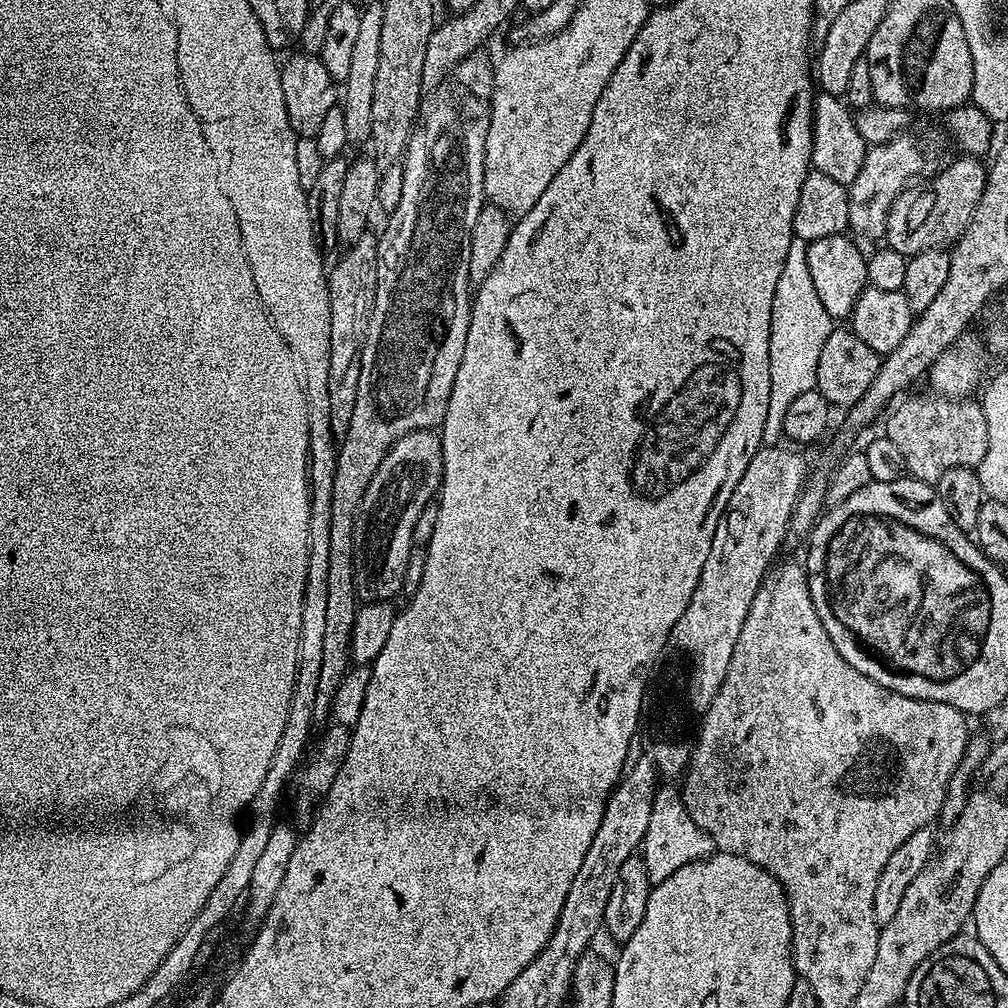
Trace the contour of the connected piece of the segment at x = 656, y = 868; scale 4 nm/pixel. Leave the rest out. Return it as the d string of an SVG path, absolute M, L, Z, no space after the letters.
M661 787L656 793L652 803L652 813L650 814L650 826L646 826L644 843L642 845L642 855L646 862L646 874L653 885L658 885L674 870L682 870L695 860L702 860L705 856L713 855L714 845L710 834L690 818L690 814L684 805L683 795L672 788Z

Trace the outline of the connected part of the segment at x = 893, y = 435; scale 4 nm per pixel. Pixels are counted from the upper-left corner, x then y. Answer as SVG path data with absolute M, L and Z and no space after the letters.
M909 395L904 398L909 400L901 399L895 405L897 408L892 413L887 413L889 416L886 436L901 450L907 475L913 480L935 482L942 478L942 474L946 474L946 470L976 468L982 458L986 458L988 445L988 427L983 403L976 398L927 395Z

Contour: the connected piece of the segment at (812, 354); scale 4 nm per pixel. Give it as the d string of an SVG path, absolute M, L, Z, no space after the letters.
M795 238L790 242L790 254L786 254L786 266L778 278L778 290L774 290L774 306L770 322L770 410L766 414L766 426L762 430L764 444L776 446L785 439L786 410L794 398L815 388L818 374L818 354L830 338L834 319L826 312L810 278L807 262L808 244Z

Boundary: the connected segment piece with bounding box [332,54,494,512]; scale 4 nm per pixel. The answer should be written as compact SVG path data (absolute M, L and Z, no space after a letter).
M473 54L467 56L460 64L455 64L452 71L445 76L440 87L435 89L420 105L420 118L416 127L412 129L410 142L406 146L402 161L404 165L402 198L398 198L398 206L387 217L388 225L385 226L384 232L379 233L380 245L377 247L378 290L377 296L374 298L370 330L366 334L366 342L360 355L362 370L358 376L358 402L354 406L354 414L350 418L348 433L342 438L342 443L336 454L336 473L332 476L332 508L334 510L359 512L362 498L366 494L374 474L378 474L378 466L382 466L382 458L386 458L386 454L392 449L394 442L398 442L398 438L402 438L406 434L417 432L423 428L435 429L443 421L448 409L450 394L454 390L454 378L458 378L458 366L462 362L466 334L470 330L470 322L472 321L474 285L470 278L470 238L474 230L474 222L478 222L478 214L486 206L484 163L486 162L486 134L490 130L490 118L492 117L493 83L493 61L488 61L484 54Z

